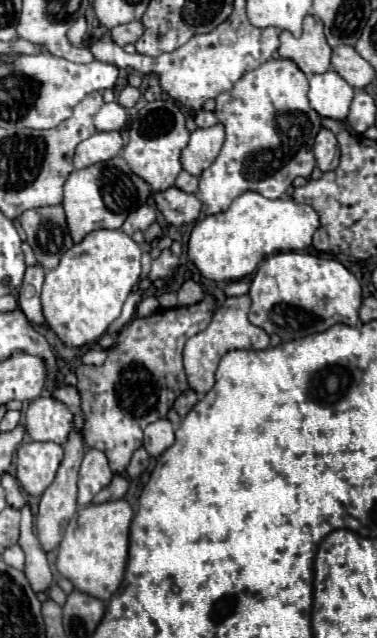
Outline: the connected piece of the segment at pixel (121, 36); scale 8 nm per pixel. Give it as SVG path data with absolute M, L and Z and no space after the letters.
M132 21L132 23L126 23L126 25L118 25L110 31L110 39L124 47L126 43L136 43L136 37L140 37L140 33L144 31L144 25L140 25L140 21Z

